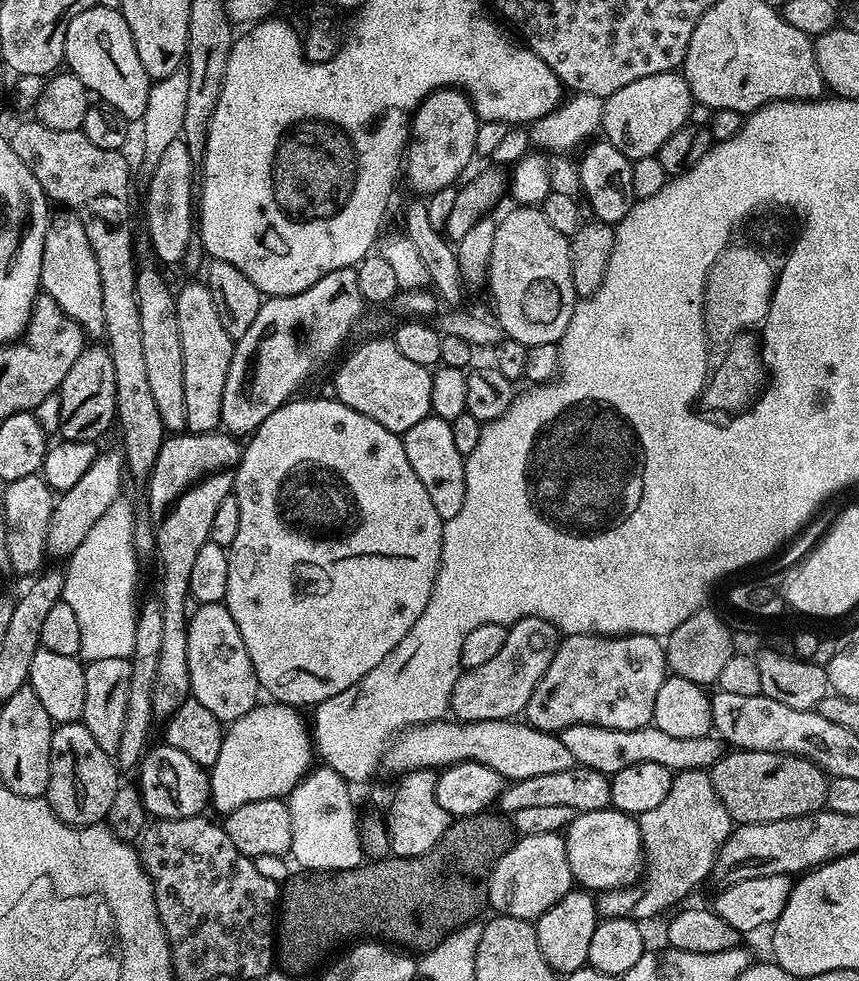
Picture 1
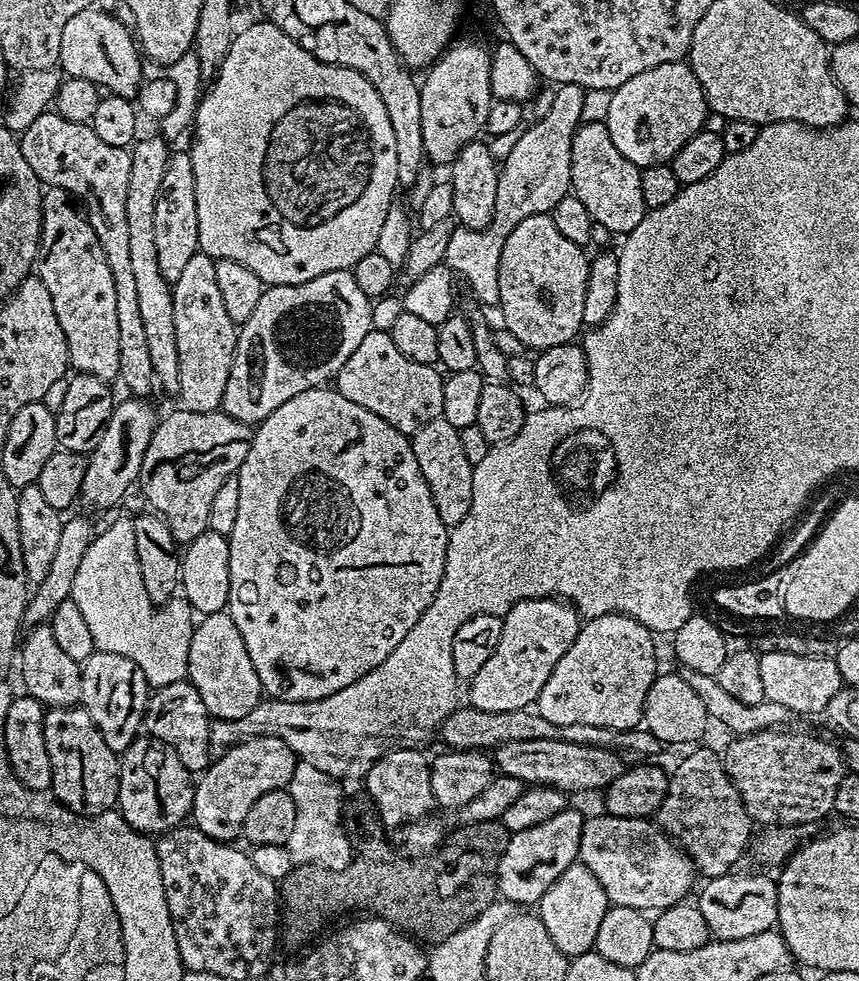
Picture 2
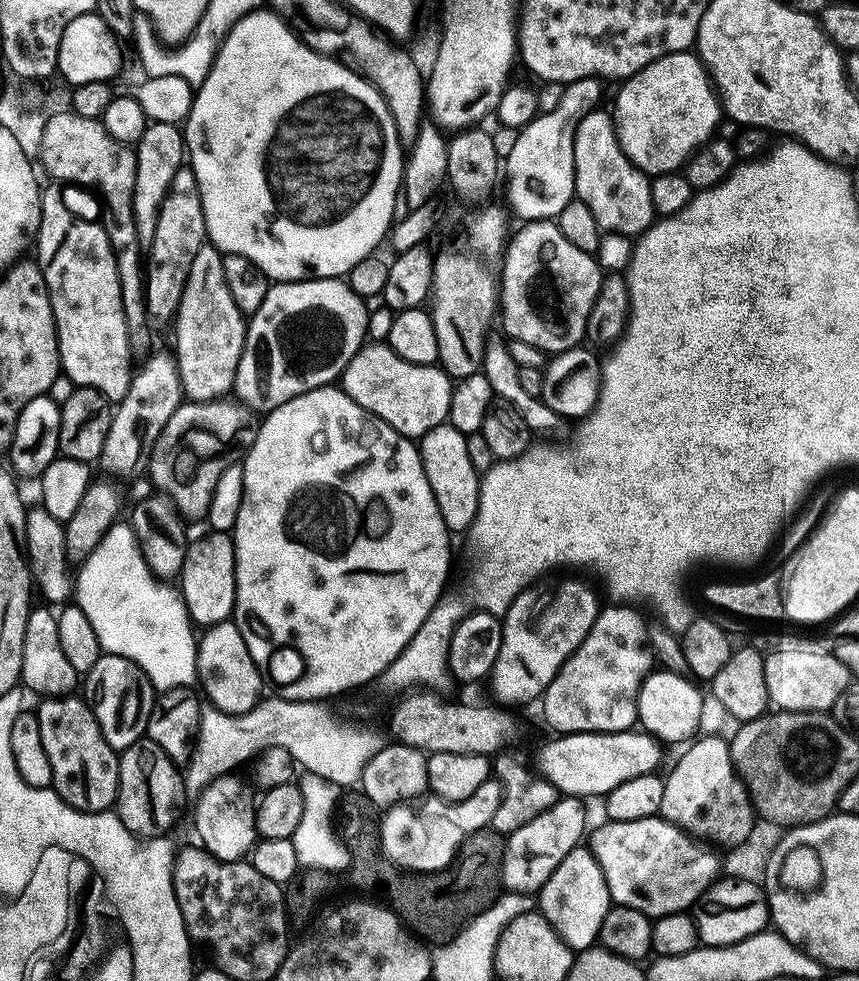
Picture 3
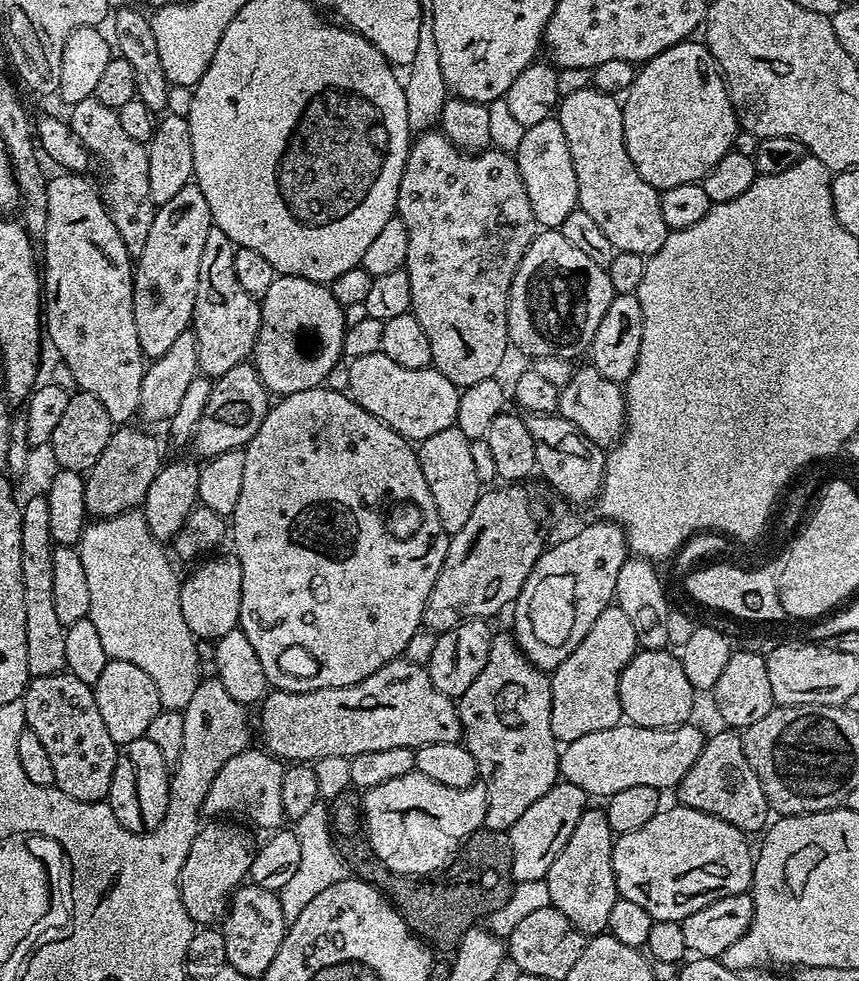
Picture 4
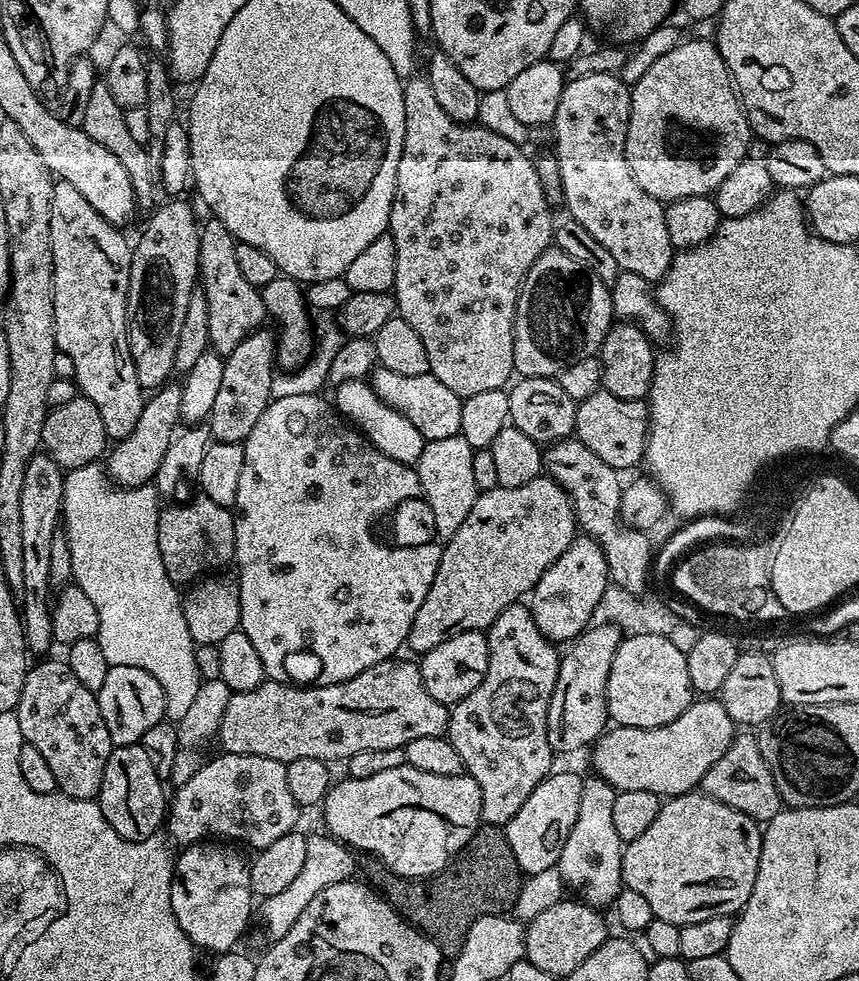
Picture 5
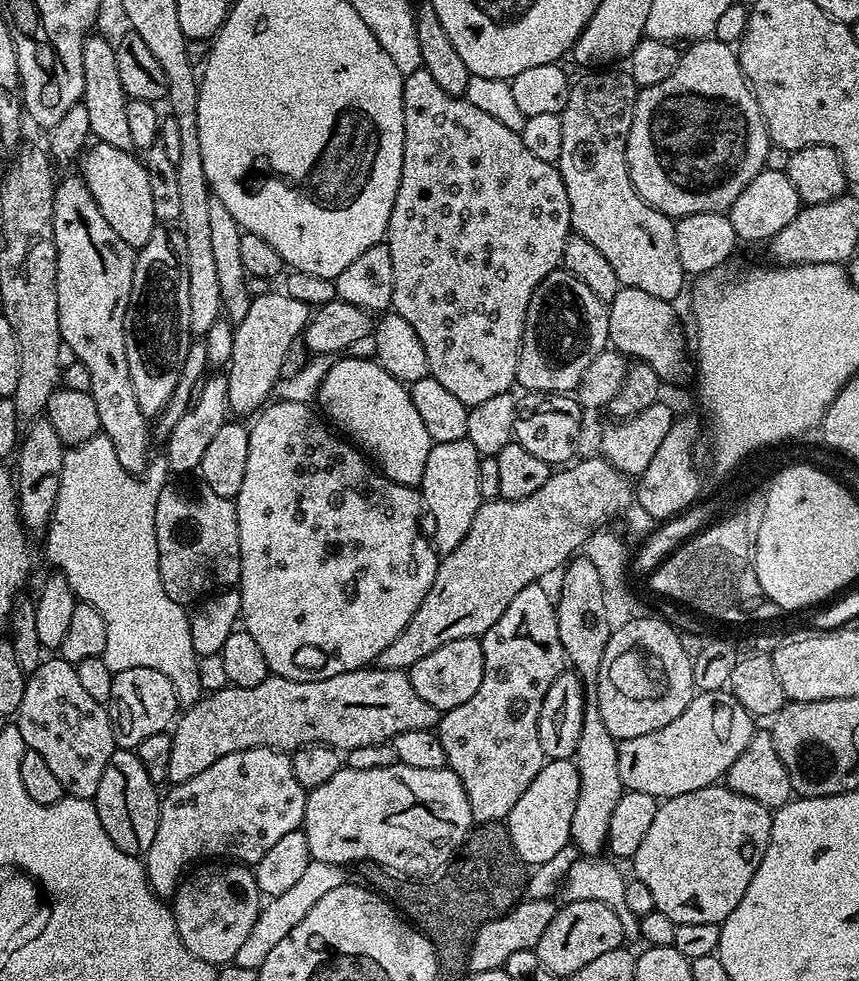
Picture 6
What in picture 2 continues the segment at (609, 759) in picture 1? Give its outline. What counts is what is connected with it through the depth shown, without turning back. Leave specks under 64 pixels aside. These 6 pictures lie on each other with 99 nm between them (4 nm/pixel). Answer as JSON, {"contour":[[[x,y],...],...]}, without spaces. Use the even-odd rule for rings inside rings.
{"contour":[[[460,706],[457,707],[456,711],[451,712],[446,718],[446,722],[442,722],[442,726],[440,727],[438,733],[439,739],[444,739],[449,749],[459,750],[462,752],[470,752],[473,750],[495,750],[500,747],[500,745],[505,744],[506,742],[538,742],[539,740],[561,740],[562,742],[574,742],[575,744],[581,744],[582,746],[591,746],[592,748],[610,748],[615,750],[617,753],[625,754],[624,752],[629,752],[630,755],[636,756],[632,758],[652,758],[656,751],[662,748],[660,741],[654,738],[654,734],[645,730],[643,727],[639,728],[630,728],[626,732],[616,732],[612,728],[603,728],[602,726],[578,726],[575,724],[574,726],[558,726],[554,722],[546,722],[546,718],[542,718],[540,713],[535,710],[529,710],[528,708],[523,708],[522,710],[502,710],[501,712],[491,712],[490,710],[478,710],[477,708],[471,706]]]}

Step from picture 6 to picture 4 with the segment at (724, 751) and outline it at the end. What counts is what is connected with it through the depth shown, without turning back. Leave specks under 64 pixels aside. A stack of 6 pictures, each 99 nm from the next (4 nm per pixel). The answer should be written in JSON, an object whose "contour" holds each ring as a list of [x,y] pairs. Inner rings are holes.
{"contour":[[[621,722],[614,728],[567,741],[560,752],[560,776],[592,798],[607,798],[618,794],[618,790],[627,790],[629,786],[675,789],[686,770],[694,766],[705,739],[705,733],[689,722],[675,728],[638,728]]]}

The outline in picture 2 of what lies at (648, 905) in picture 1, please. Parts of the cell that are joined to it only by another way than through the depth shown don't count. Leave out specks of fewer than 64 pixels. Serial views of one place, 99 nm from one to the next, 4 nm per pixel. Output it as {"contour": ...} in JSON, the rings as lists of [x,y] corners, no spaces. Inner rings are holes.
{"contour":[[[696,746],[676,769],[671,769],[666,798],[656,811],[654,820],[661,832],[672,837],[688,853],[693,869],[701,877],[726,876],[737,867],[753,839],[754,821],[746,814],[746,806],[734,790],[734,782],[724,769],[723,759],[703,746]]]}

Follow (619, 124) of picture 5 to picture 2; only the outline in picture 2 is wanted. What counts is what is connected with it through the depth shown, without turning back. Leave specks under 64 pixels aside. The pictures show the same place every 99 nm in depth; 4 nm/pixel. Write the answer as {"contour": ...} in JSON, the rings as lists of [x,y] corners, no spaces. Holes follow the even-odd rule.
{"contour":[[[598,121],[581,123],[573,134],[570,150],[571,191],[582,198],[590,218],[606,226],[613,234],[627,234],[642,222],[645,214],[642,202],[641,169],[631,164],[618,151],[610,138],[608,125]]]}

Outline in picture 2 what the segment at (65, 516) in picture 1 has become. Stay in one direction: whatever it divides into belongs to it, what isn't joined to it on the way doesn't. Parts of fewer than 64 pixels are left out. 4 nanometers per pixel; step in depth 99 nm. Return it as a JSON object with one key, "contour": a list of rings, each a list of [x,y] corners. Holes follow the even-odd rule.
{"contour":[[[127,398],[115,405],[112,409],[112,416],[108,419],[108,425],[105,426],[100,437],[96,439],[96,446],[87,457],[85,466],[85,477],[82,479],[79,499],[88,503],[92,508],[112,508],[140,479],[142,470],[142,458],[146,454],[146,446],[150,446],[152,431],[156,429],[158,416],[152,413],[152,408],[140,398]]]}

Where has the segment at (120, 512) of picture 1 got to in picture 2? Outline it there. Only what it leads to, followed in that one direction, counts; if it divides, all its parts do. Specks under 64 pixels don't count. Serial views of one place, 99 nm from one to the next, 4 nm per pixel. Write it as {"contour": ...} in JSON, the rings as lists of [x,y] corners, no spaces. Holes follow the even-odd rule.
{"contour":[[[131,519],[116,520],[105,532],[93,535],[90,550],[86,550],[86,558],[74,574],[70,599],[82,610],[97,649],[133,660],[153,689],[187,677],[193,613],[184,602],[156,607],[150,602],[138,570]]]}

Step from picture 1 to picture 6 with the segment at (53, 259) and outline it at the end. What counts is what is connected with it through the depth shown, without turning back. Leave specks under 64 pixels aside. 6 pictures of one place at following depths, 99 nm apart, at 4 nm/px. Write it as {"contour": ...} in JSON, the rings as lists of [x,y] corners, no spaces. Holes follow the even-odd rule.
{"contour":[[[79,174],[68,176],[55,185],[53,194],[53,236],[57,248],[58,278],[58,326],[60,339],[74,350],[76,359],[86,366],[90,373],[90,392],[94,406],[98,406],[100,432],[110,442],[114,442],[114,454],[122,470],[139,477],[150,463],[148,457],[149,417],[138,410],[138,398],[134,398],[134,382],[130,382],[130,362],[126,362],[126,338],[124,337],[124,315],[128,309],[128,299],[134,282],[136,258],[134,249],[106,223],[94,194],[86,186],[84,177]]]}

